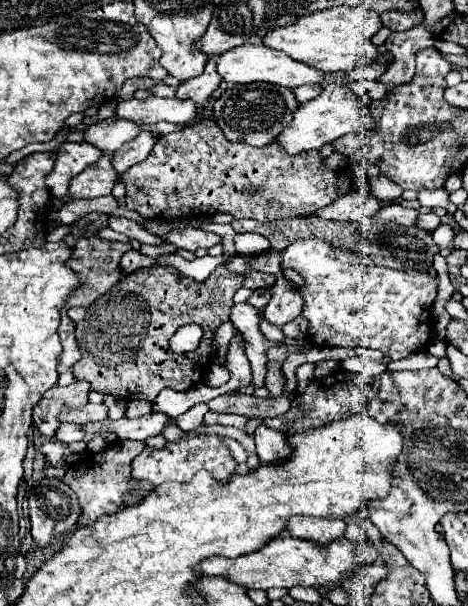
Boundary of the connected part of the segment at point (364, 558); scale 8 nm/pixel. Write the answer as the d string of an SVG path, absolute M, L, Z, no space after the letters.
M364 535L366 545L358 547L350 539L340 537L330 543L316 543L308 539L298 539L298 537L276 537L272 539L266 547L260 551L254 551L244 557L236 559L226 559L226 557L214 557L202 561L198 565L198 571L202 575L222 575L232 579L238 585L244 585L248 589L272 589L272 587L320 587L326 583L334 583L340 577L348 575L350 569L356 569L358 565L372 565L380 561L378 549L370 543L370 539Z

